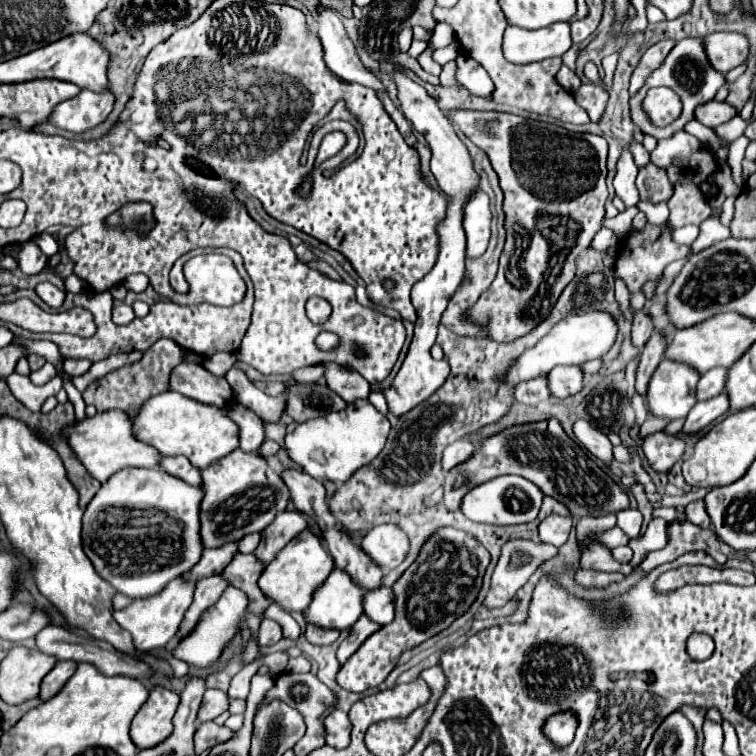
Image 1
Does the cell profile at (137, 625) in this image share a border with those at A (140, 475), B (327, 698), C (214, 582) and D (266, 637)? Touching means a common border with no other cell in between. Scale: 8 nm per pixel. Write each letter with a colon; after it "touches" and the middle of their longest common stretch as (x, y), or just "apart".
A: touches (161, 590)
B: apart
C: touches (184, 613)
D: apart

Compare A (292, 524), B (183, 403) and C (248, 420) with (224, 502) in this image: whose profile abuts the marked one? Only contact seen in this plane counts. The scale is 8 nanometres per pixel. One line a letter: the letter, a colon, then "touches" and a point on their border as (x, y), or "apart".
A: touches (273, 520)
B: touches (220, 458)
C: touches (247, 450)

